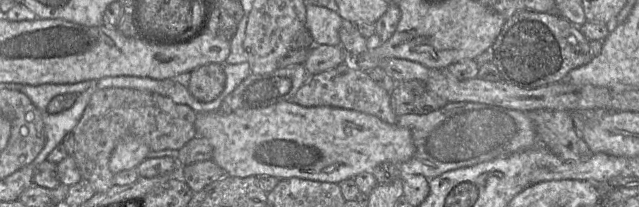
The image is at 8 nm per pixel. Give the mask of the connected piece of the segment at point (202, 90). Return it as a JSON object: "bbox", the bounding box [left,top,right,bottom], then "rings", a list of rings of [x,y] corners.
{"bbox":[186,63,226,103],"rings":[[[210,63],[193,70],[186,77],[190,93],[203,103],[215,100],[223,92],[226,84],[223,67],[223,64]]]}

